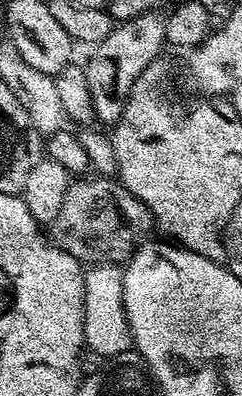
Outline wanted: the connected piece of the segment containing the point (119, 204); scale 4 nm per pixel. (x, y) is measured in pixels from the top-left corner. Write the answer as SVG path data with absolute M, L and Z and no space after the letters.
M80 176L72 181L66 192L66 200L62 200L62 208L58 212L54 223L55 241L62 244L75 258L84 264L110 262L113 264L127 263L128 259L149 241L151 230L154 230L152 213L142 204L142 200L135 198L131 192L119 181L108 176Z

